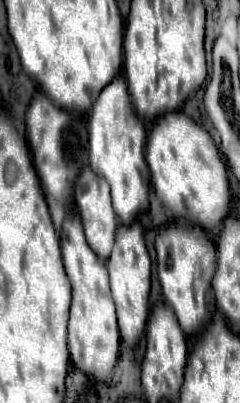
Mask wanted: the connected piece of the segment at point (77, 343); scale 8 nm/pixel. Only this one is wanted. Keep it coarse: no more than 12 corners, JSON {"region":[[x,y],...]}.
{"region":[[79,212],[63,220],[71,362],[111,382],[119,328]]}

